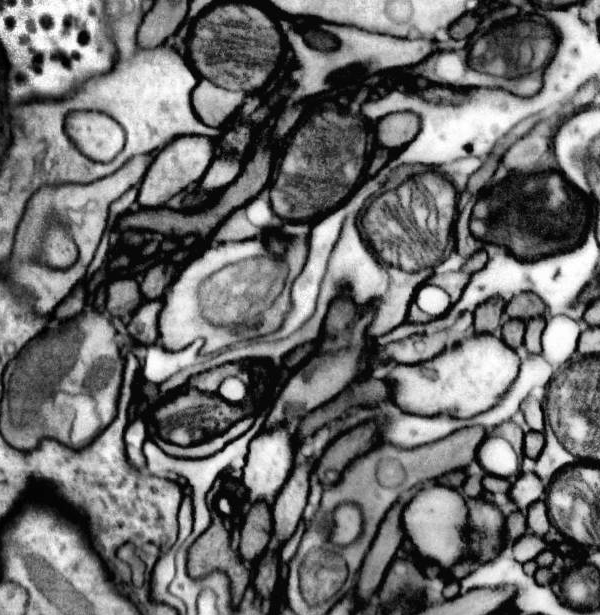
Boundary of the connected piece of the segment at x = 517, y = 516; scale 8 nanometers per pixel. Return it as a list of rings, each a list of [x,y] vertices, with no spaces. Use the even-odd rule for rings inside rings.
[[[520,511],[513,512],[506,518],[504,541],[514,543],[526,533],[527,523]]]

